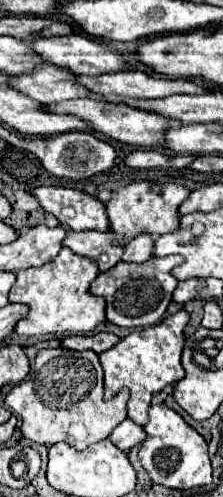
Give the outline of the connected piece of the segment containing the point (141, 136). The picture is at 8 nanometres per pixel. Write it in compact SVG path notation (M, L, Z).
M77 98L77 100L63 100L55 104L43 104L41 106L47 112L55 114L69 114L77 116L83 122L87 122L95 132L101 132L113 140L125 142L125 144L137 144L147 148L163 148L163 134L169 126L175 126L179 122L167 122L163 118L155 118L155 114L143 114L143 110L131 110L129 106L107 106L107 102L95 102L91 98Z

